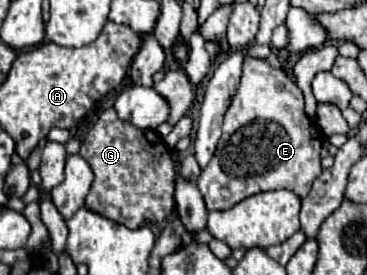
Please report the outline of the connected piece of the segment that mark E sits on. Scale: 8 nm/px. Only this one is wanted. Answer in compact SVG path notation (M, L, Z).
M245 56L241 84L225 114L223 136L211 162L197 178L199 192L209 210L229 210L253 194L283 188L295 192L299 198L309 194L313 180L321 174L319 152L323 134L319 126L307 118L303 108L301 90L281 68L277 70L265 60Z

